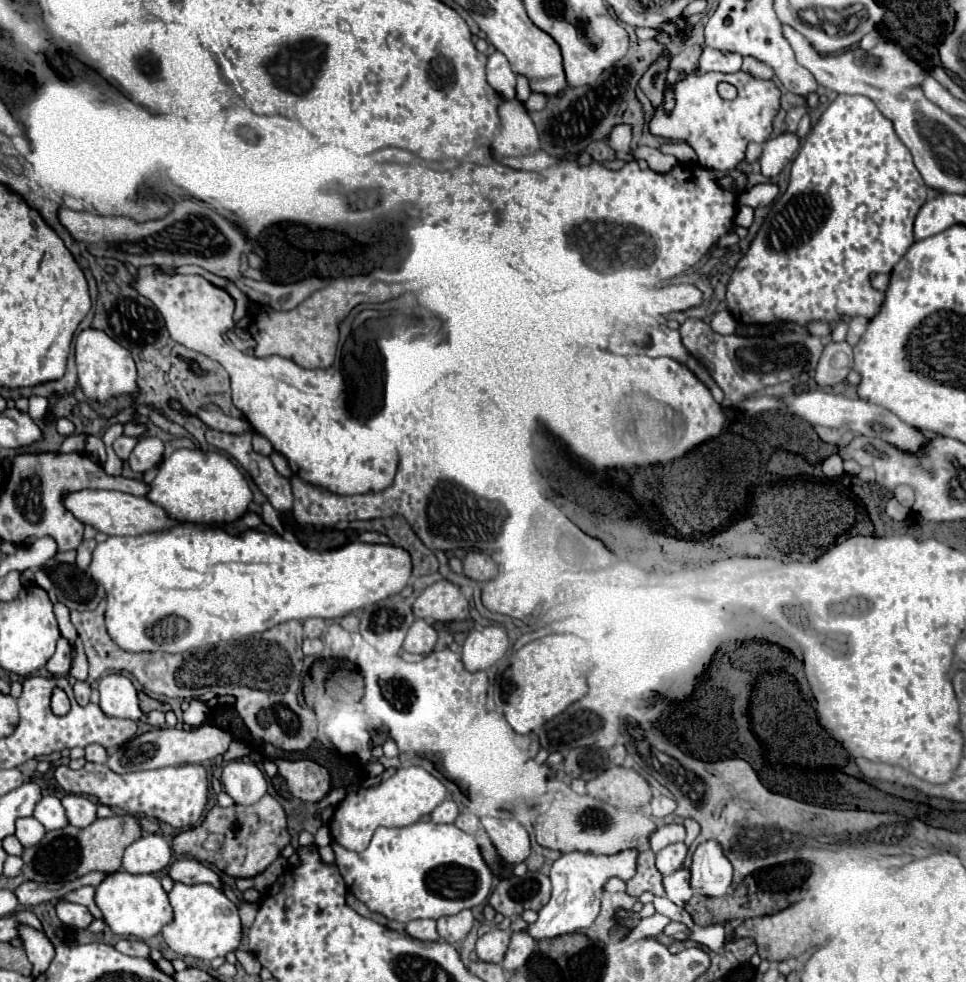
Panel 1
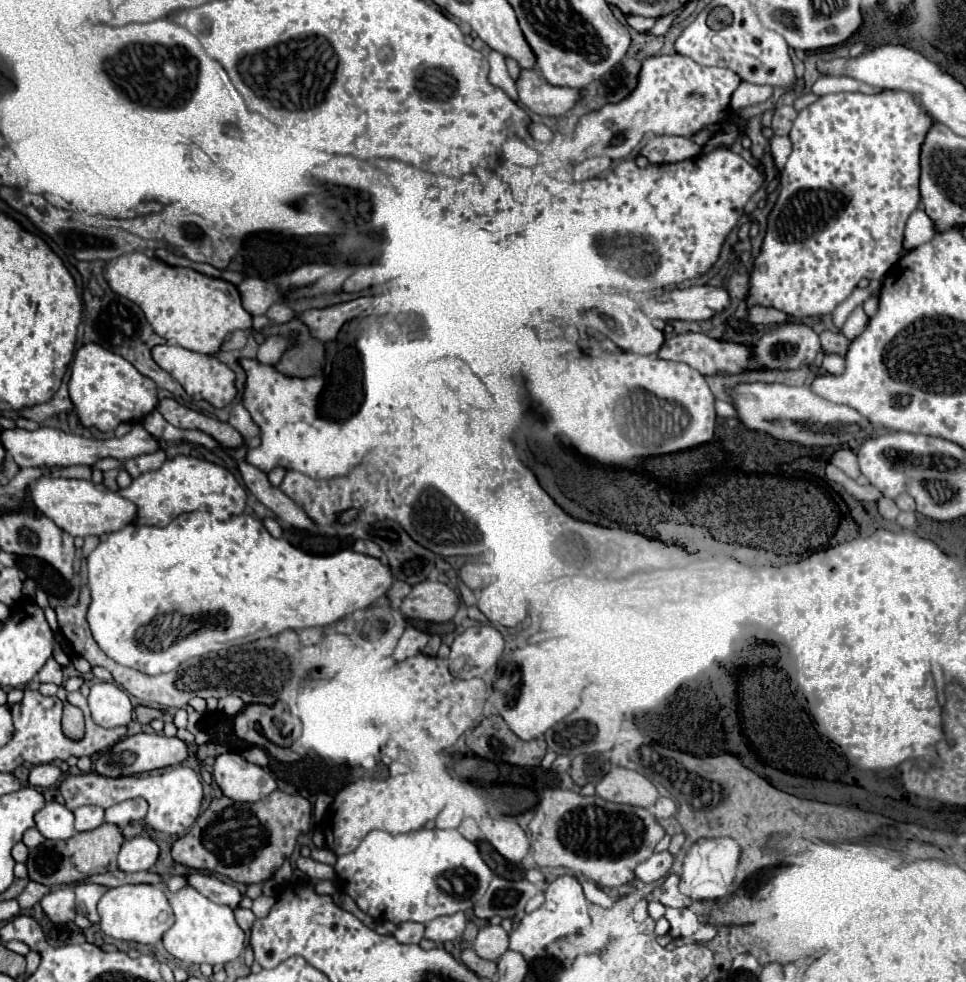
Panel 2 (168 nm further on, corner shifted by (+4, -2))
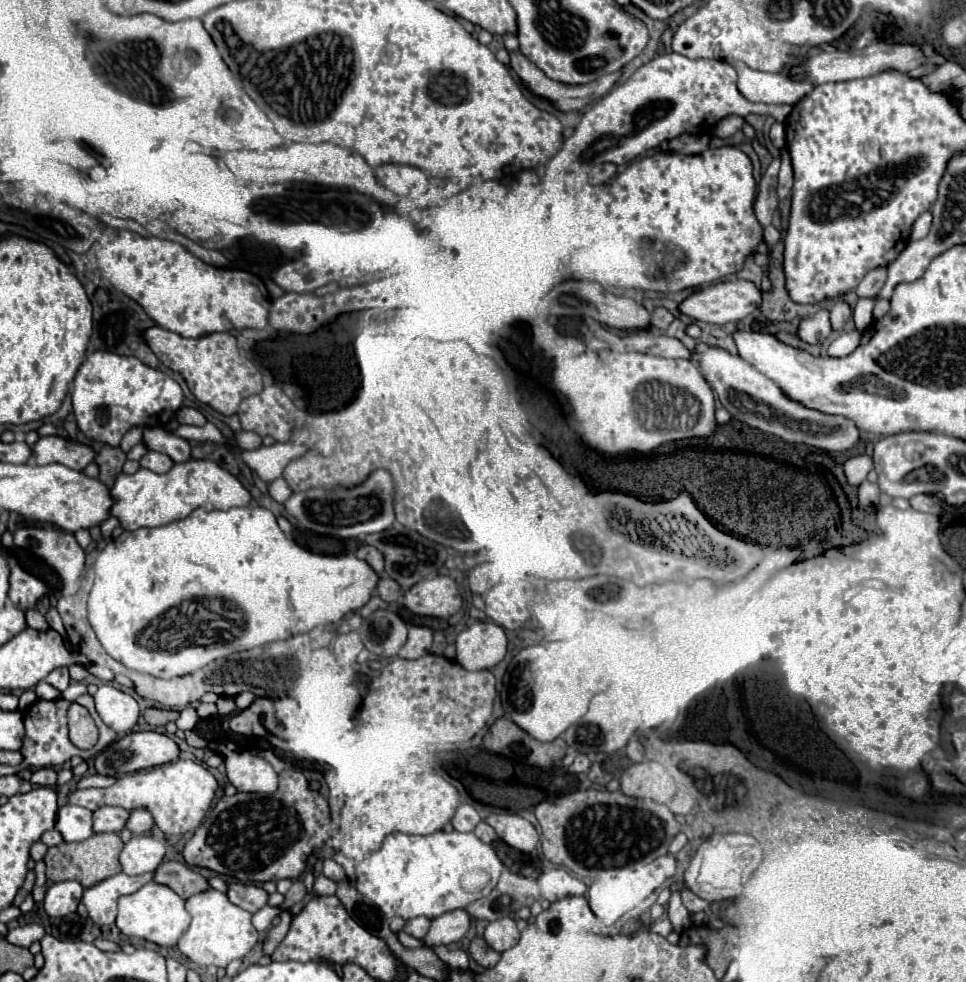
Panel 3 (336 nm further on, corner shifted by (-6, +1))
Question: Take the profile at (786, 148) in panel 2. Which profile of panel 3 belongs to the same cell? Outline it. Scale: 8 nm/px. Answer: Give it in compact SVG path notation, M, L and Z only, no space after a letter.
M775 158L767 172L763 174L761 182L759 182L759 192L757 192L757 198L755 198L755 216L757 220L763 224L763 226L769 226L771 224L771 218L773 218L773 212L777 210L777 204L779 204L779 198L777 198L777 172L779 172L779 160Z

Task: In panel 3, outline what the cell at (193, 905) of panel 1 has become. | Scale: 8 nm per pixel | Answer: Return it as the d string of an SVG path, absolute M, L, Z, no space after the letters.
M205 890L185 900L185 908L191 914L191 924L181 936L177 948L189 960L201 966L227 966L231 960L243 958L259 940L259 932L251 924L251 914L229 902L227 894L219 890Z

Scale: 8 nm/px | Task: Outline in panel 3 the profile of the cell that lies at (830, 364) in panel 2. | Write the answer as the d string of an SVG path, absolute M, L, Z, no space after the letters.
M859 330L843 332L843 334L839 334L839 336L829 344L827 354L829 354L829 356L837 356L837 358L849 356L849 354L857 348L859 340L861 340L861 332L859 332Z

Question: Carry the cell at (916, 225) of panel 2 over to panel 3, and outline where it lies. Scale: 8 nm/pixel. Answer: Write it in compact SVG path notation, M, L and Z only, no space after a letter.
M923 212L915 224L913 224L913 230L911 230L911 240L921 240L929 234L929 228L931 228L931 212Z

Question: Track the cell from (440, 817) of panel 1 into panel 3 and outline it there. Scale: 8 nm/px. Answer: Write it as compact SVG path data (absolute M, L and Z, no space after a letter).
M461 804L461 806L457 808L451 824L453 824L453 828L455 828L457 832L473 832L473 828L479 824L479 820L481 820L481 818L479 818L479 814L477 814L477 810L475 810L473 806Z

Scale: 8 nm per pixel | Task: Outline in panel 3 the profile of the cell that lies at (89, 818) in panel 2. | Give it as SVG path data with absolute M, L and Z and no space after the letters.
M105 806L93 812L93 830L95 832L121 832L125 828L125 822L129 818L129 812L117 806Z

